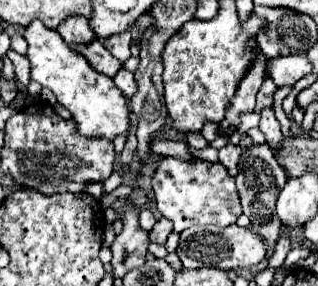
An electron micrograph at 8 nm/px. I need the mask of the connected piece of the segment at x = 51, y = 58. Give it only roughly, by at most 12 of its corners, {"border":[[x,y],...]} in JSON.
{"border":[[38,19],[26,27],[32,79],[80,135],[128,131],[128,99]]}

